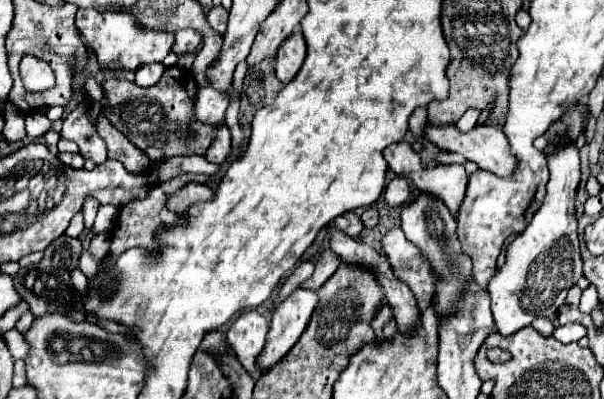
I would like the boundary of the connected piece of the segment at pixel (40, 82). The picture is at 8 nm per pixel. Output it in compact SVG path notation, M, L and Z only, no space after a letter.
M25 56L21 60L21 78L23 78L25 88L31 92L49 90L55 84L55 76L49 64L35 56Z

